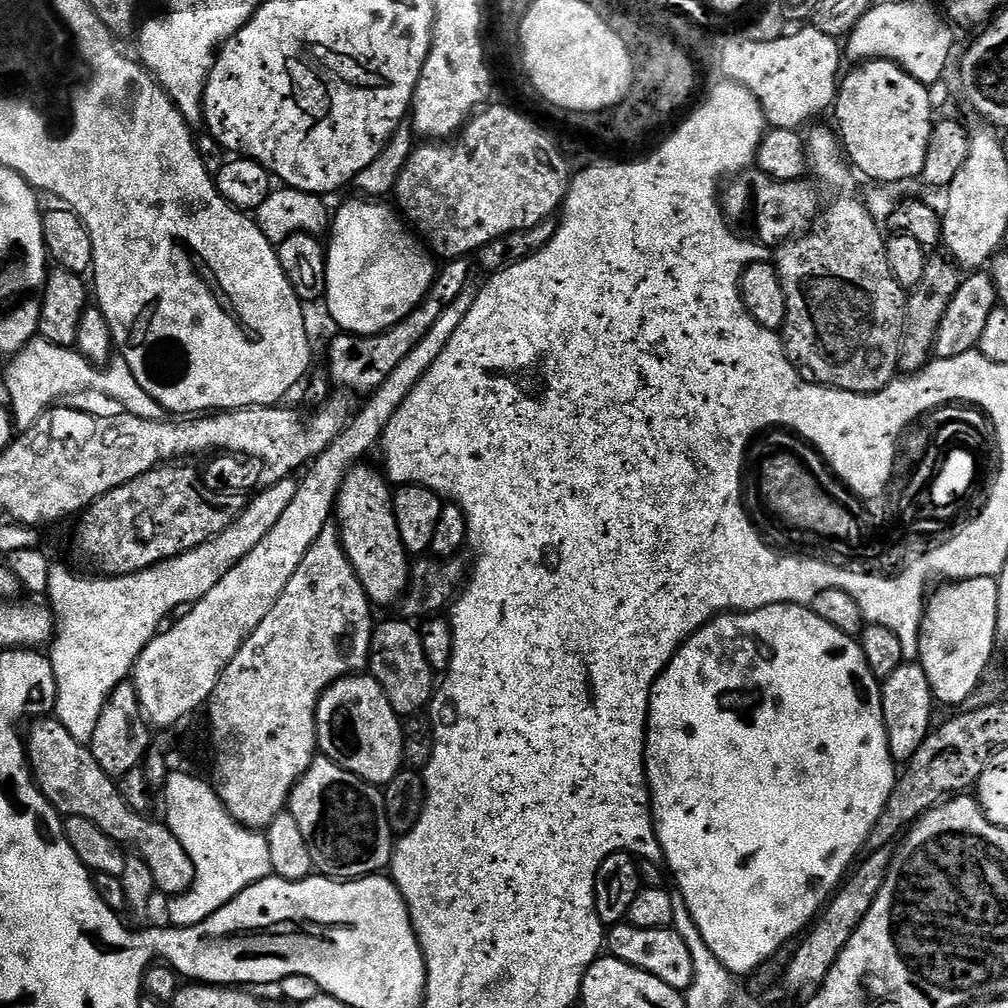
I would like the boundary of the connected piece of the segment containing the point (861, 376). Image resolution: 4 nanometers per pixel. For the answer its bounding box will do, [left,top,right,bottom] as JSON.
[774,196,908,396]

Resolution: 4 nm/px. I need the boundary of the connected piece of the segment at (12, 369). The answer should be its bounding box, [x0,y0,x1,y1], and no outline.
[4,338,165,430]

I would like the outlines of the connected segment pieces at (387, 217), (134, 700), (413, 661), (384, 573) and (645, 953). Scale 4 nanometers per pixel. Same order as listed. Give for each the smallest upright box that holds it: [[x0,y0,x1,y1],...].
[[326,198,438,336],[90,682,153,778],[368,619,434,718],[336,465,412,607],[606,922,696,994]]

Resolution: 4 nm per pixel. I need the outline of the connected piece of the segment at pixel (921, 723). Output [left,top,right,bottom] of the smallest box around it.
[880,662,934,762]

